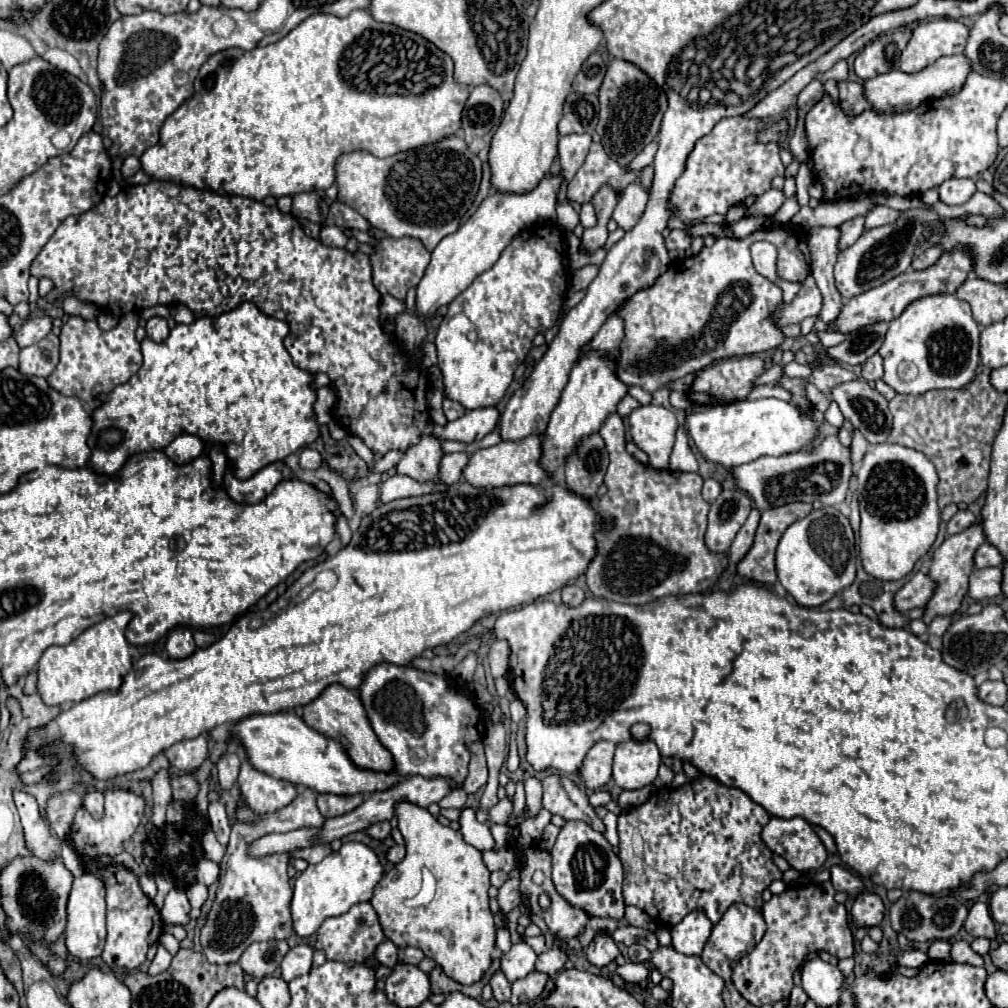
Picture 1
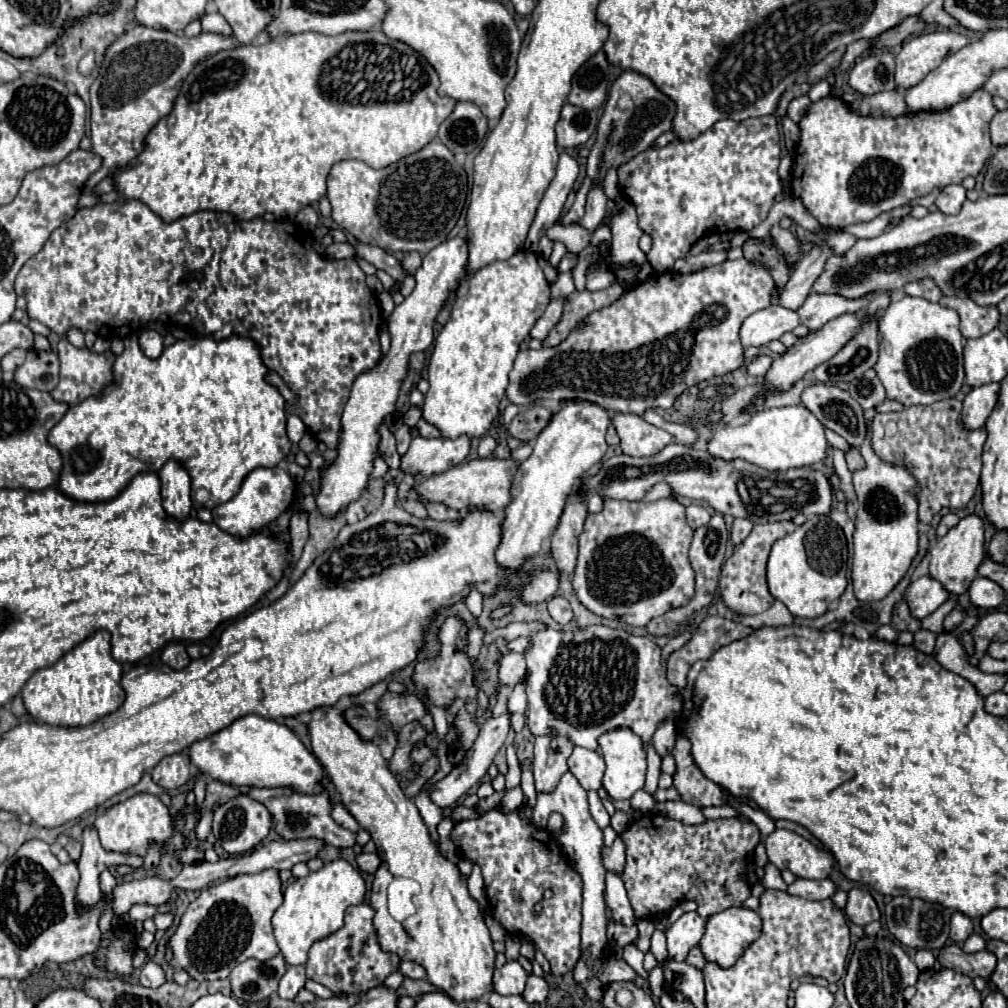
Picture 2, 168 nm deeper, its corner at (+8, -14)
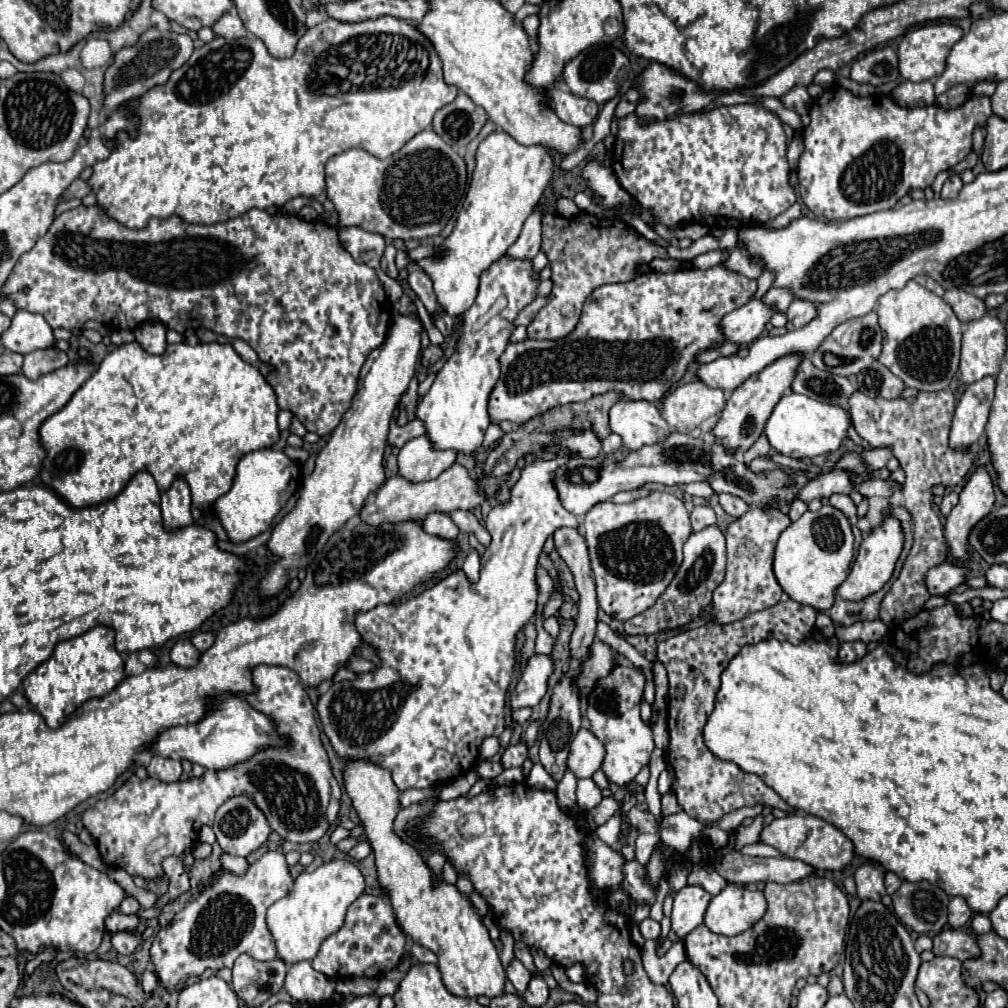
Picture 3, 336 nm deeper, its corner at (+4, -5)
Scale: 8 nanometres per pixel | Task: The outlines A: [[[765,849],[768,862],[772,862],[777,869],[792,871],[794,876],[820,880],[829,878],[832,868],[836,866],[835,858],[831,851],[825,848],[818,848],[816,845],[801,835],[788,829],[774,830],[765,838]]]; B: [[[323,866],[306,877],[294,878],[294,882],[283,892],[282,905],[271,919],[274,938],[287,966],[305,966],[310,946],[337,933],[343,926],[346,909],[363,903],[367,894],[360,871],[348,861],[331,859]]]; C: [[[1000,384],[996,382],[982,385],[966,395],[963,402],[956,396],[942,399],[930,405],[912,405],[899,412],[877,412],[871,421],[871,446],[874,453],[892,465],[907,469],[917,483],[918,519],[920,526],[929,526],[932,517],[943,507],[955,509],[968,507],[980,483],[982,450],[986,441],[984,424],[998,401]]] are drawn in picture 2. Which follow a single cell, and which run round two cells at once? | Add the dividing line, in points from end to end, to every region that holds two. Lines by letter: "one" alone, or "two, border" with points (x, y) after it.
A: one
B: one
C: two, border (963, 402), (961, 404), (959, 422), (968, 430), (983, 428)

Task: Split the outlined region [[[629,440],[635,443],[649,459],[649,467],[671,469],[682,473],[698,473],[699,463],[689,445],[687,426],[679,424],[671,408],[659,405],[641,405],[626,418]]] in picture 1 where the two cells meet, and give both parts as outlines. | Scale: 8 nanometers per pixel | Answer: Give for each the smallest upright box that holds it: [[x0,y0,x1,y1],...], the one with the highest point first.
[[626,405,679,469],[669,424,699,473]]

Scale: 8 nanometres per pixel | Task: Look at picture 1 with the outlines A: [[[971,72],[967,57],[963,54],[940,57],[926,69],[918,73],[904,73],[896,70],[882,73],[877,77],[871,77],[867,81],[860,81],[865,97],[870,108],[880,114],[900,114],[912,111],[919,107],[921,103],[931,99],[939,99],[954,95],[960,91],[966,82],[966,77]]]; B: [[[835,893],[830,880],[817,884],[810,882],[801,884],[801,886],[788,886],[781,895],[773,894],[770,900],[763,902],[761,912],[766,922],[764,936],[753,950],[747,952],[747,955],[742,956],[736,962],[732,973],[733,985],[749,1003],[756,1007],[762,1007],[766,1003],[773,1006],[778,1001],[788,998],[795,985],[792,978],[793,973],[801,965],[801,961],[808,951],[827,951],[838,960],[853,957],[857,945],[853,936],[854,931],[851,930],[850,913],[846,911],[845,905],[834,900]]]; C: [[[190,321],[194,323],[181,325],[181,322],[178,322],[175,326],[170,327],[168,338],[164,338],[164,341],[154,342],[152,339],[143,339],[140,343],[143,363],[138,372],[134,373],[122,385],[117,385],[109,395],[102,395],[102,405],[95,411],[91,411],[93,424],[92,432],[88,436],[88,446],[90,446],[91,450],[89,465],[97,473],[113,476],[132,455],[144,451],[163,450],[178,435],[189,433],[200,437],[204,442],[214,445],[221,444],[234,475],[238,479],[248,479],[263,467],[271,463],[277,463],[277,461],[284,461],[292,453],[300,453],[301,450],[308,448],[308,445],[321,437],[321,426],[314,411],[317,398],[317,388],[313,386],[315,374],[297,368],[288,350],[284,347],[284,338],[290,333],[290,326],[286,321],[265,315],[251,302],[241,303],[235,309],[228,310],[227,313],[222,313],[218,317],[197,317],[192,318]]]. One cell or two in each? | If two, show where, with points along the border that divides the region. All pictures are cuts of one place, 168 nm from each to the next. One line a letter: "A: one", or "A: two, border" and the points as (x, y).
A: one
B: one
C: one

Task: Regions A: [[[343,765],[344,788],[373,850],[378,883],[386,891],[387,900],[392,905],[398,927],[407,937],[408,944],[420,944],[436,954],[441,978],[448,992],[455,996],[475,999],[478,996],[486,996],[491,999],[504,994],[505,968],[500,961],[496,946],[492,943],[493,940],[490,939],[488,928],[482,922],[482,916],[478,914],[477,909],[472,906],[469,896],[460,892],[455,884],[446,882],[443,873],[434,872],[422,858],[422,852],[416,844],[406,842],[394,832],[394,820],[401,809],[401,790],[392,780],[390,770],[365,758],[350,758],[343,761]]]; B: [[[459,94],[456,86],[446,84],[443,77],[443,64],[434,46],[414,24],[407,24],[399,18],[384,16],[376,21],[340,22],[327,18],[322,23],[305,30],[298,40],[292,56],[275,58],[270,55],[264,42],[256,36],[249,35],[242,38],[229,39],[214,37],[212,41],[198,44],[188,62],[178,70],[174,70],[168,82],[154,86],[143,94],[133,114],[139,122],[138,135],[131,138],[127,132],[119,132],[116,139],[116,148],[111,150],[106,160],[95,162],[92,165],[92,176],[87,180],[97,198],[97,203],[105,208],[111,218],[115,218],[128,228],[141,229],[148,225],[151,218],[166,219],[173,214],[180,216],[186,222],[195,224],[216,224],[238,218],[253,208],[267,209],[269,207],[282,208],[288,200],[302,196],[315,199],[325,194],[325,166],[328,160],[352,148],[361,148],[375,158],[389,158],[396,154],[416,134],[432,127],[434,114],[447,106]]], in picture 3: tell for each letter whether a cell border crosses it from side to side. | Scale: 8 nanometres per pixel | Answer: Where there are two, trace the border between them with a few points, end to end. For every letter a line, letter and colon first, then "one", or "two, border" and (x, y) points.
A: one
B: one

